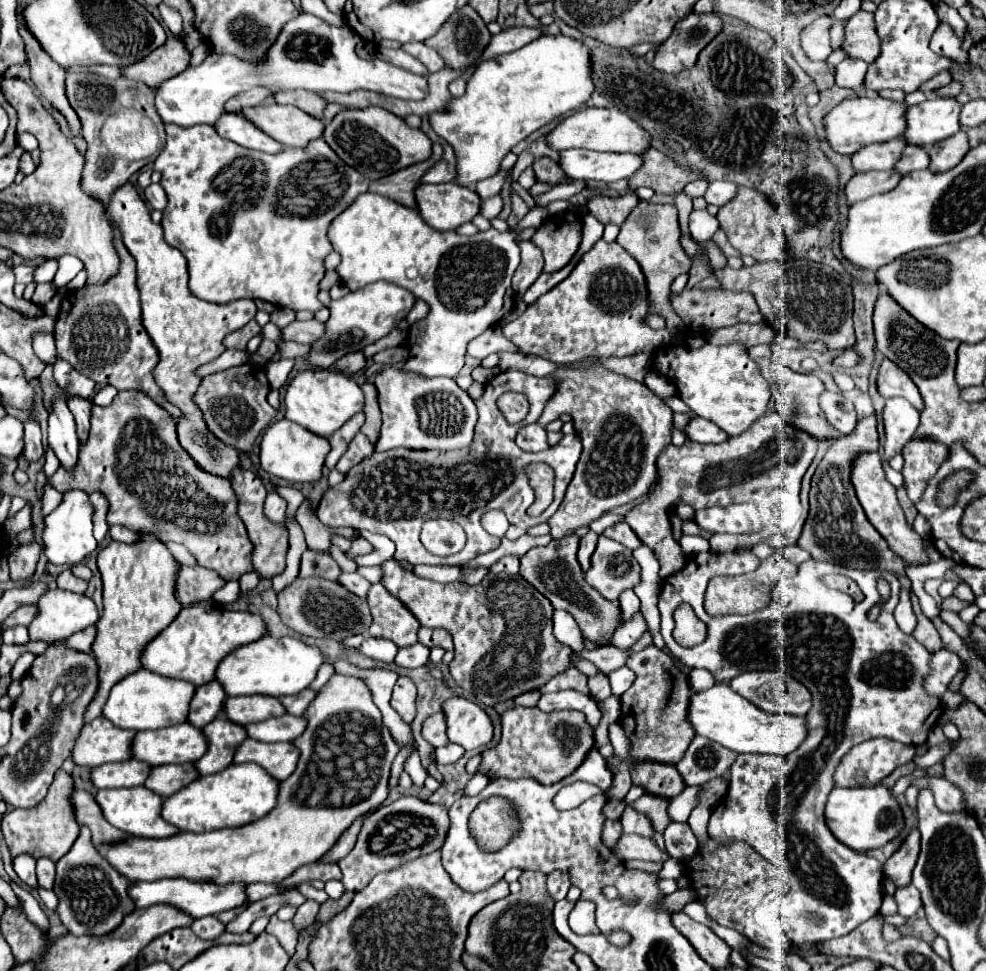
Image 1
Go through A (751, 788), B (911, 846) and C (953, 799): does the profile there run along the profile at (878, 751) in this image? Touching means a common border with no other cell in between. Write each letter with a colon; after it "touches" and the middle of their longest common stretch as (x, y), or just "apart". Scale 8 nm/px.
A: touches (862, 742)
B: apart
C: apart

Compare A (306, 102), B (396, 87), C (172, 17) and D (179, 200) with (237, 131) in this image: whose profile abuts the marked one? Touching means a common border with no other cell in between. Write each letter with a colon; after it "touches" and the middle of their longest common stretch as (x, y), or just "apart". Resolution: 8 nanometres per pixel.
A: apart
B: touches (218, 118)
C: apart
D: touches (244, 146)

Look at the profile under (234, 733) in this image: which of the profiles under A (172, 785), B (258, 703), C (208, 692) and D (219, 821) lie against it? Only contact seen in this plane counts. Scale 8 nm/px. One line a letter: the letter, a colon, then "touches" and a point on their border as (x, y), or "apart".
A: touches (196, 770)
B: touches (231, 721)
C: touches (211, 721)
D: touches (217, 771)

